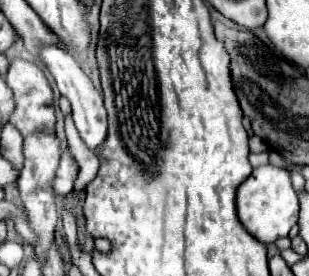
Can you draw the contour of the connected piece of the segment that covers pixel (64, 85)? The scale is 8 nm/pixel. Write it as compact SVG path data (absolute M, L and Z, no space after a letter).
M46 46L46 48L42 48L42 62L44 62L46 68L50 70L50 74L54 76L60 94L70 100L72 114L74 114L74 122L76 122L76 128L78 128L82 140L86 142L86 146L88 146L92 152L96 152L96 148L98 148L98 146L104 142L104 138L106 138L106 128L108 128L102 94L92 86L90 78L82 72L82 68L78 66L78 62L74 60L72 54L68 54L68 52L60 50L60 48L54 48L54 46Z

